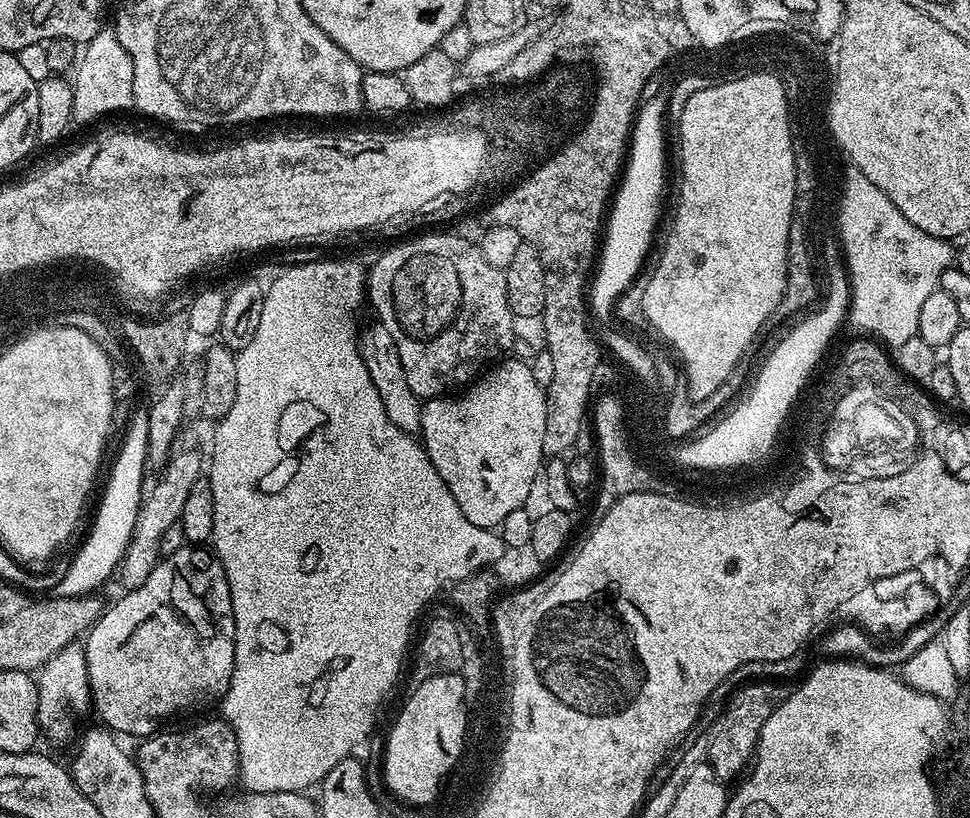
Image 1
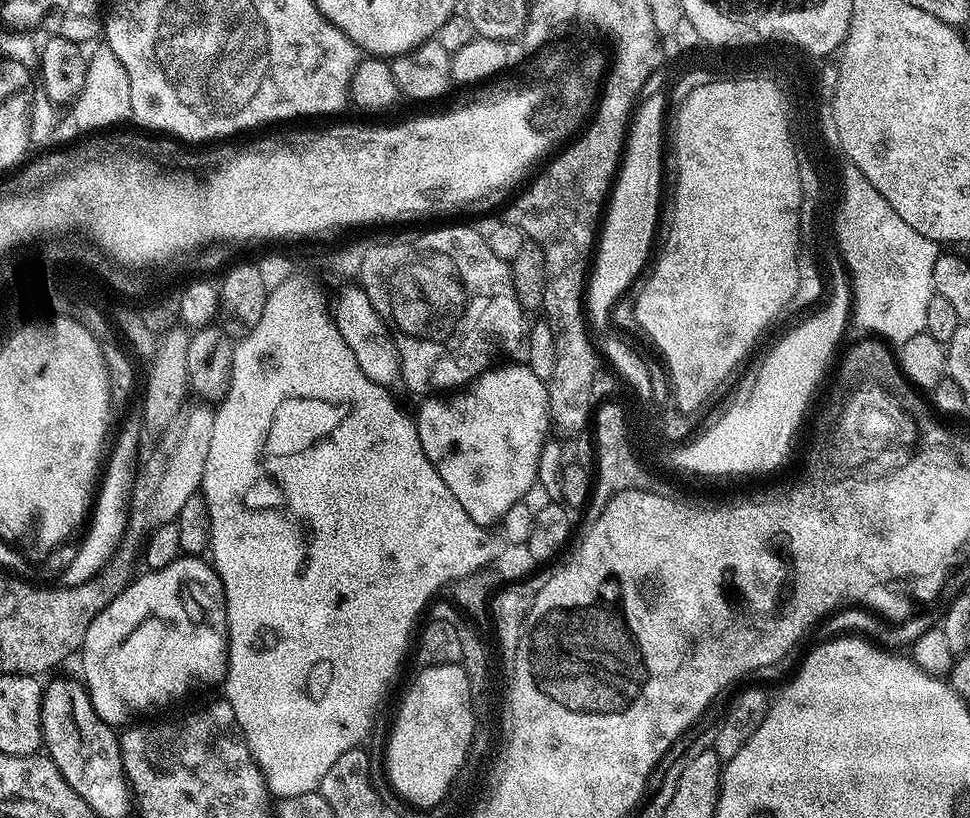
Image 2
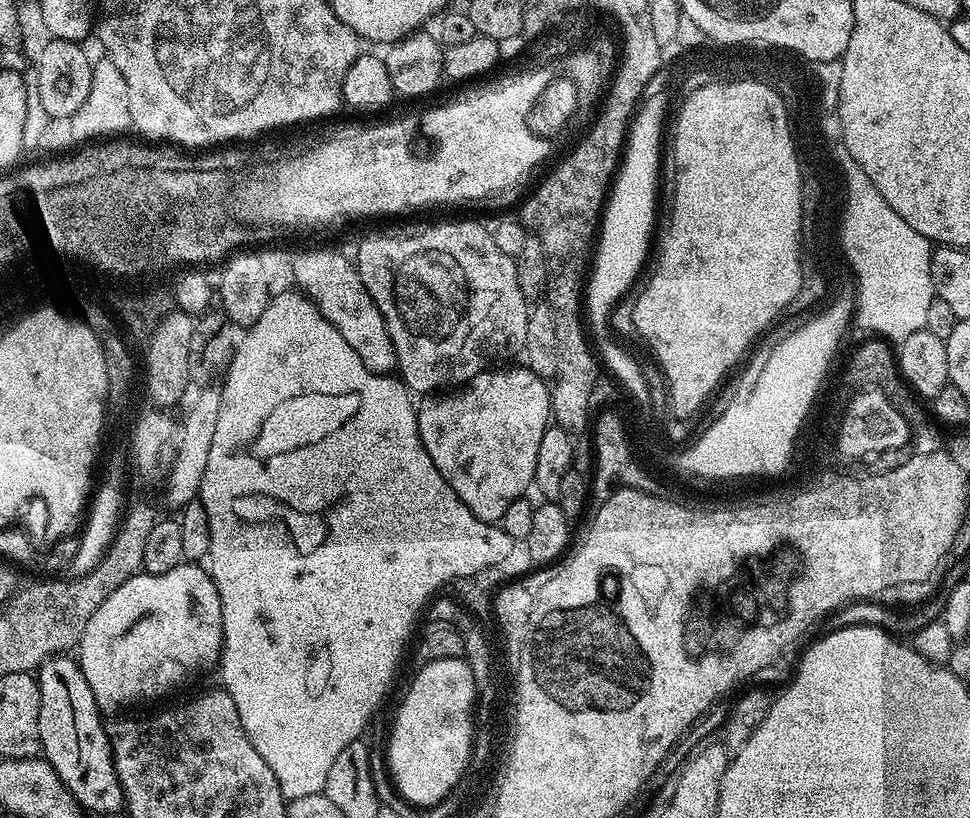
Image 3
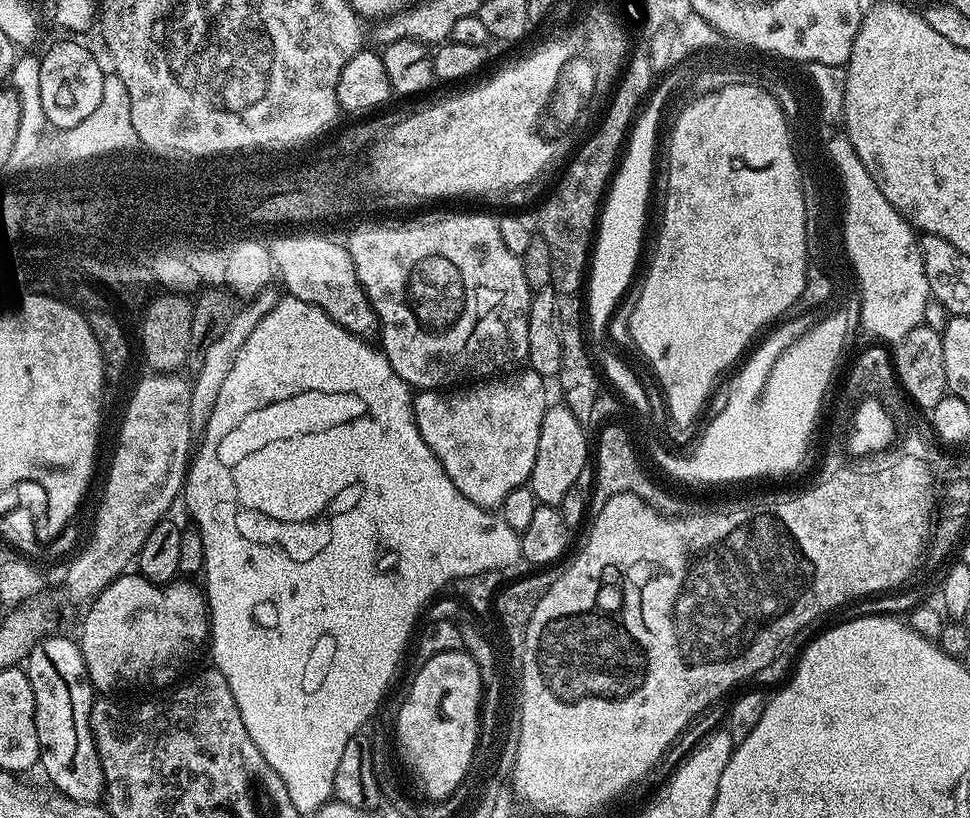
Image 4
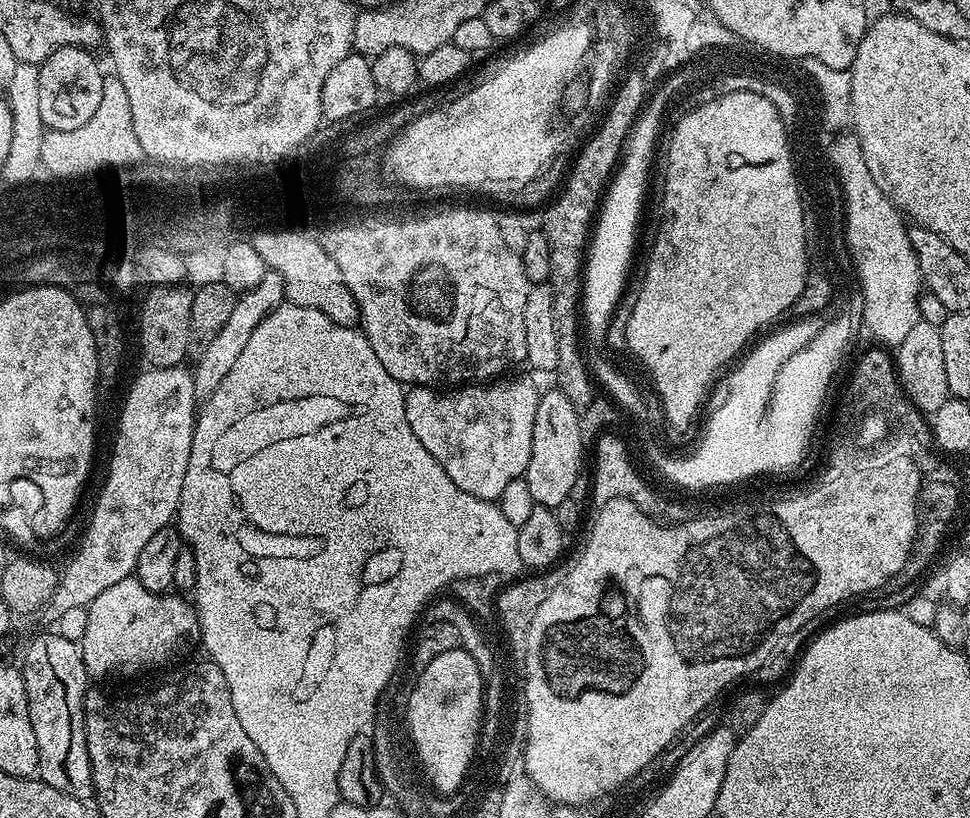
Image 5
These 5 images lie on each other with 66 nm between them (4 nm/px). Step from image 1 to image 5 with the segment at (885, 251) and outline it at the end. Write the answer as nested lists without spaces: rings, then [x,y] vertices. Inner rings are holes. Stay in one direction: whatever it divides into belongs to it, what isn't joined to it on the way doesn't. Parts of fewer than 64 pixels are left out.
[[[854,134],[844,135],[831,137],[826,155],[830,162],[840,167],[839,172],[848,193],[851,240],[857,259],[860,259],[860,265],[854,268],[854,272],[860,276],[858,292],[864,298],[862,319],[872,331],[876,339],[873,341],[884,346],[895,346],[920,320],[922,281],[918,258],[914,254],[914,246],[910,246],[909,225],[900,209],[895,208],[882,190],[878,190],[878,182],[874,182],[874,177],[870,175],[866,158],[862,158],[858,138]]]

